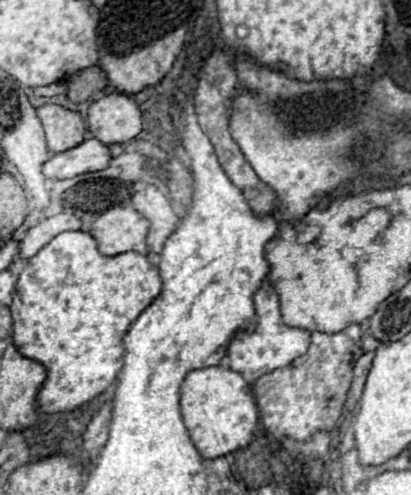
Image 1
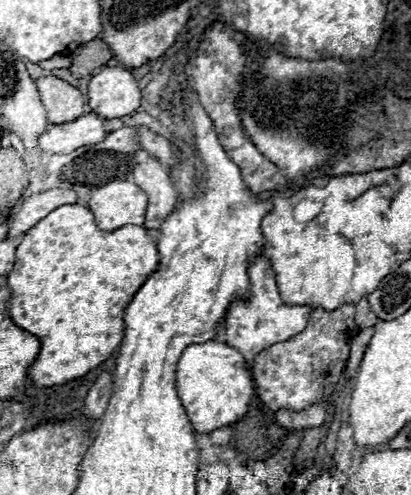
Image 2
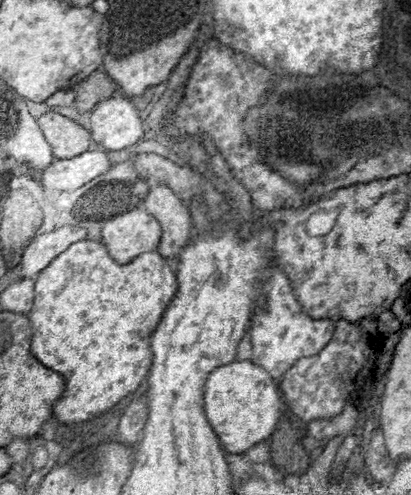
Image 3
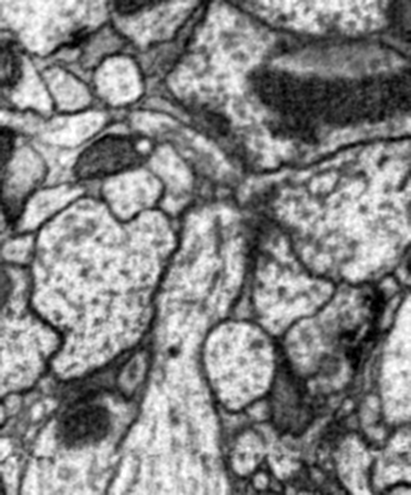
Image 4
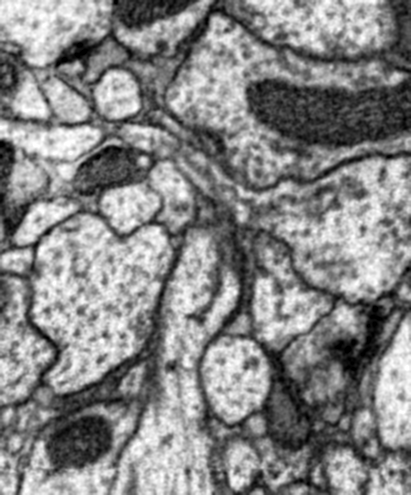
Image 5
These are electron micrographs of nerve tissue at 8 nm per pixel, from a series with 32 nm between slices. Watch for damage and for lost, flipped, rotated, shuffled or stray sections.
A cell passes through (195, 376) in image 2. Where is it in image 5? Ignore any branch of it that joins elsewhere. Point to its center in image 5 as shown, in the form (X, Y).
(237, 374)

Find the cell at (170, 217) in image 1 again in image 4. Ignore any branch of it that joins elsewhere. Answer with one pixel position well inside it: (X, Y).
(179, 178)

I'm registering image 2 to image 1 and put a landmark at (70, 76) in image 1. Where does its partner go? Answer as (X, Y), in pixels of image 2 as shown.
(71, 49)

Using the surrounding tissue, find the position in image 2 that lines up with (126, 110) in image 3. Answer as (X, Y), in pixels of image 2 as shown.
(123, 80)

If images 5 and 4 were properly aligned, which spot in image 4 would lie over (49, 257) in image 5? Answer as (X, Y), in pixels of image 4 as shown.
(50, 244)

